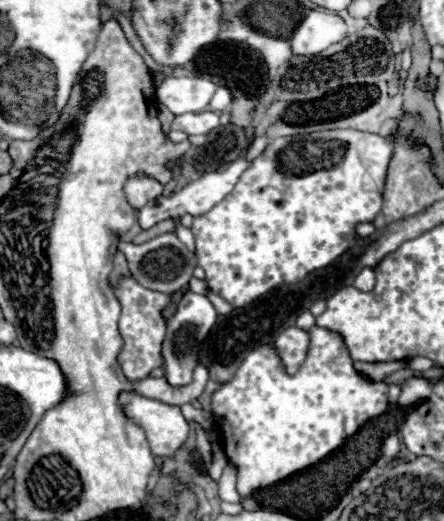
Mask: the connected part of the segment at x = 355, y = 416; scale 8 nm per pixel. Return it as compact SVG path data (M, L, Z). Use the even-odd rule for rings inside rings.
M320 328L312 330L308 358L294 376L284 374L284 366L276 358L272 346L262 346L250 352L234 378L222 384L222 388L212 396L212 410L216 416L222 416L218 430L222 436L224 452L238 470L238 494L242 498L250 498L254 492L270 488L290 474L316 464L332 450L336 450L346 438L354 436L366 420L384 414L386 408L388 386L384 382L372 382L360 376L354 370L340 336Z

